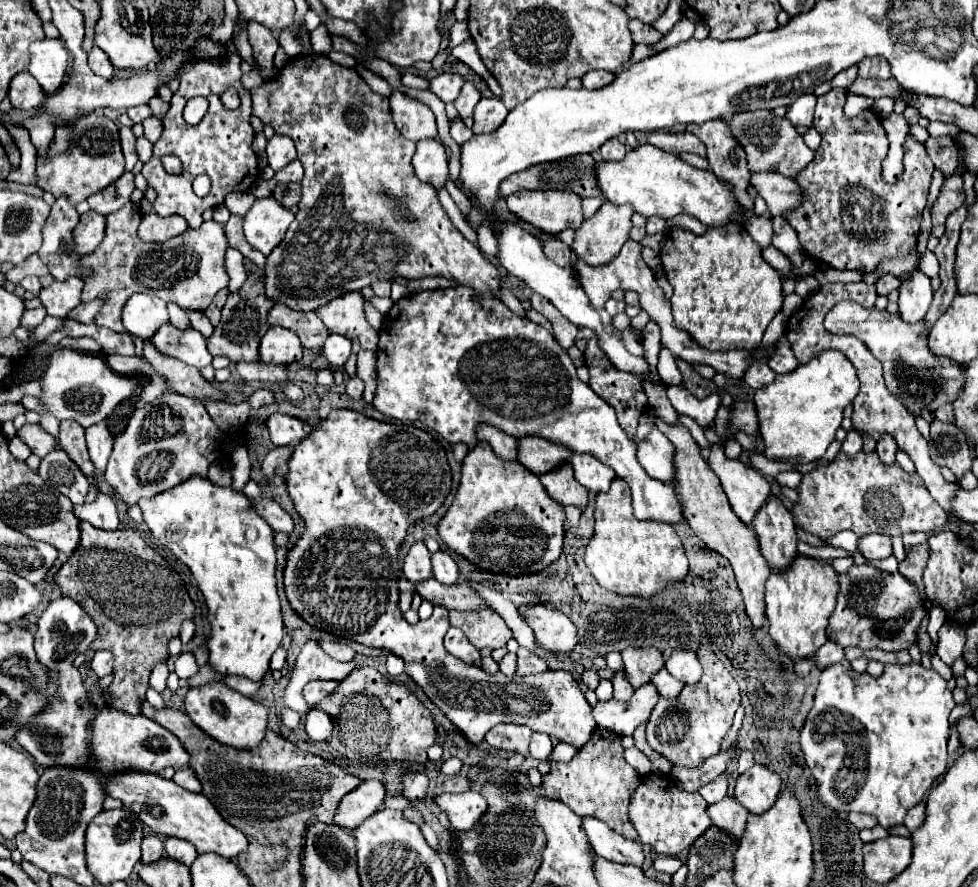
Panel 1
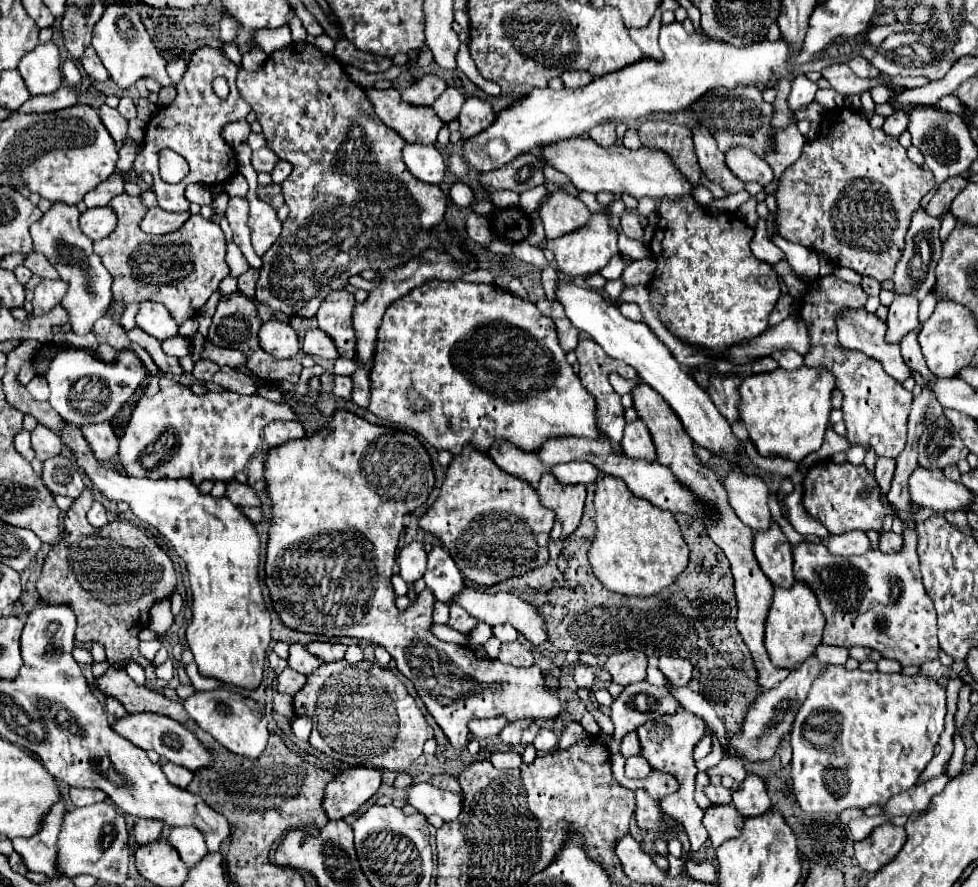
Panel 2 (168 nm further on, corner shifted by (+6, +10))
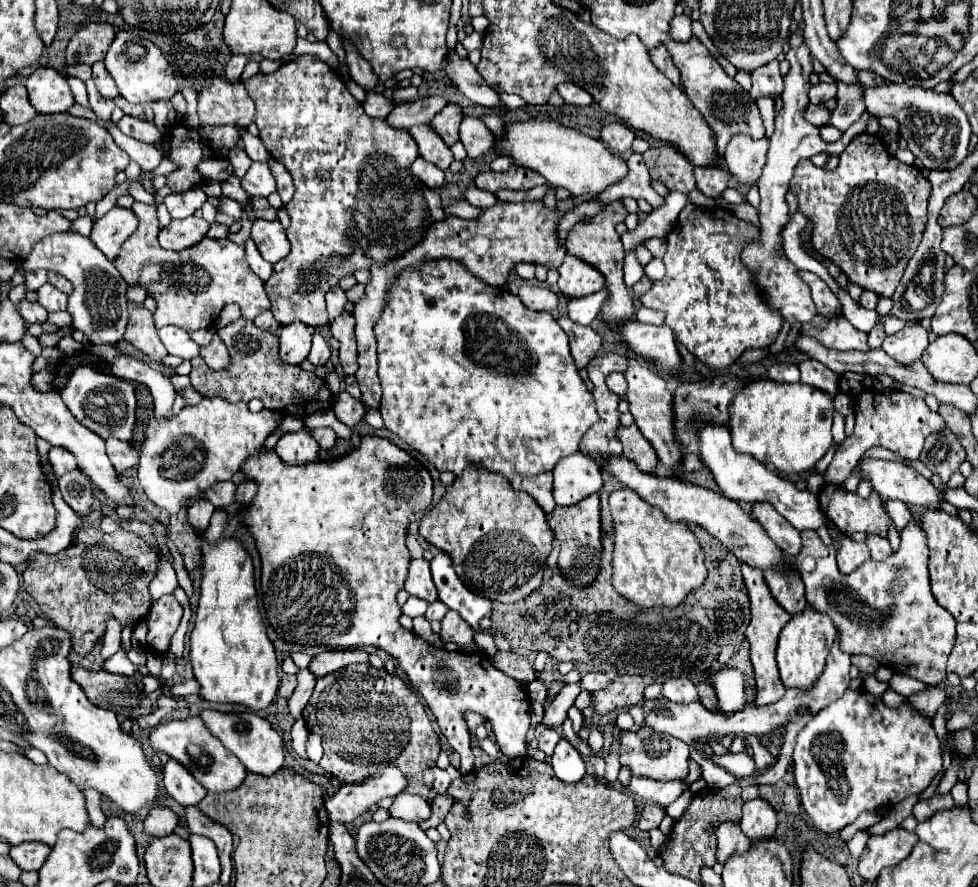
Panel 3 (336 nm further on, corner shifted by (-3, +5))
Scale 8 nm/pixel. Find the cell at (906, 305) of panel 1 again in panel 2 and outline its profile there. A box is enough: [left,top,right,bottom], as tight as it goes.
[886,294,918,342]

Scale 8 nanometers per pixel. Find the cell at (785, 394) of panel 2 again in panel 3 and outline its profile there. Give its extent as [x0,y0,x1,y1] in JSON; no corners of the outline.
[729,381,833,475]

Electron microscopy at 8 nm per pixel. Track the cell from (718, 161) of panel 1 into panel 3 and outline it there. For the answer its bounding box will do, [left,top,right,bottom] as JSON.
[695,167,729,197]

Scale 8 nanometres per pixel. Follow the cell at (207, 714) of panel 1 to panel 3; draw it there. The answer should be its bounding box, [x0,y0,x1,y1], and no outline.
[201,711,285,775]

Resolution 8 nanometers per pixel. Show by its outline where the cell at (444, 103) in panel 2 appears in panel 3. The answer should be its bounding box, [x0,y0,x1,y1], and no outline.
[429,105,461,147]

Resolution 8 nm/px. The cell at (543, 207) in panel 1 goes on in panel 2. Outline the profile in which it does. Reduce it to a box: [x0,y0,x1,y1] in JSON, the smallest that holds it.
[538,190,590,238]

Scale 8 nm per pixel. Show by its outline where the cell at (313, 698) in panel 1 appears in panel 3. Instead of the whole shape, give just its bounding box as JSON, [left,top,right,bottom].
[279,675,297,699]

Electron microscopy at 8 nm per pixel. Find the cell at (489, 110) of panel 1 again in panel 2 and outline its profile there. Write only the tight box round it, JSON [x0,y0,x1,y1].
[458,98,496,140]

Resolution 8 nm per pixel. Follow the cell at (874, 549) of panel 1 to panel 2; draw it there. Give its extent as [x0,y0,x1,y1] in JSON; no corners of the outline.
[828,530,870,556]

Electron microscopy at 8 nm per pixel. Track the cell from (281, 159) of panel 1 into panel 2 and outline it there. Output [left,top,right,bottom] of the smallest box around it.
[252,144,278,172]

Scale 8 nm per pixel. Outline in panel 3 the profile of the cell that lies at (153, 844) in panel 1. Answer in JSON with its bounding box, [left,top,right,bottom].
[145,807,179,837]

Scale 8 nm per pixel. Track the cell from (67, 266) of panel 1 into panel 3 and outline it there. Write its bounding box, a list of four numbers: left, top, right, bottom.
[21,231,129,345]

